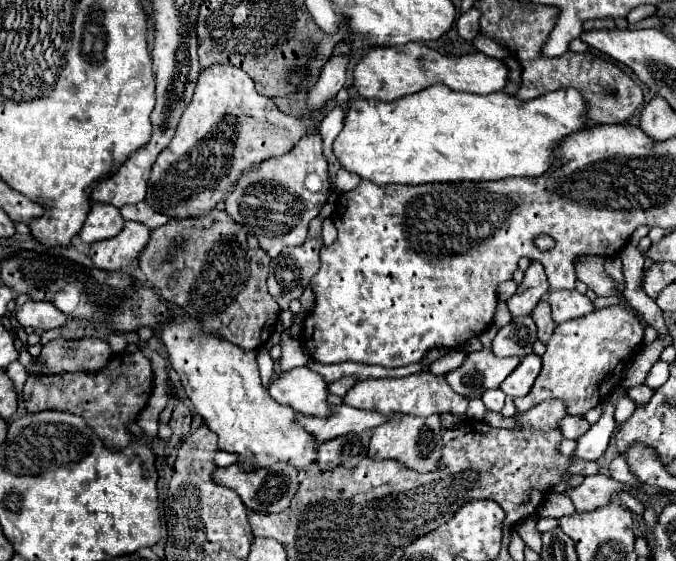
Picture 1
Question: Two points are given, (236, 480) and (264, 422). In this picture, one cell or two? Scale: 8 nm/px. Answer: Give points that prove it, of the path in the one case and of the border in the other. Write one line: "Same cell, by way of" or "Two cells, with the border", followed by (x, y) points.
Two cells, with the border (235, 464), (235, 466), (239, 466), (239, 468), (243, 470), (269, 470), (270, 467), (277, 465), (279, 462), (287, 463), (287, 466)

